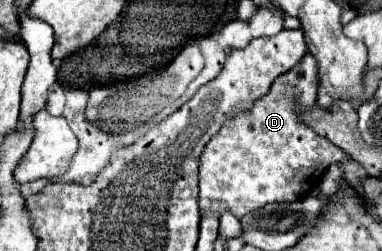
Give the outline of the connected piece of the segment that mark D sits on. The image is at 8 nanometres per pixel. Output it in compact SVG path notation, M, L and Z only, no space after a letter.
M308 54L294 70L282 74L274 80L270 92L258 98L250 110L234 112L220 128L220 132L206 144L200 156L200 196L198 206L200 214L214 212L222 216L224 212L234 214L242 220L246 214L270 204L270 202L296 202L302 200L310 190L314 190L332 162L350 160L350 156L334 146L330 140L318 136L310 126L306 126L300 118L304 108L314 108L318 94L318 64Z

